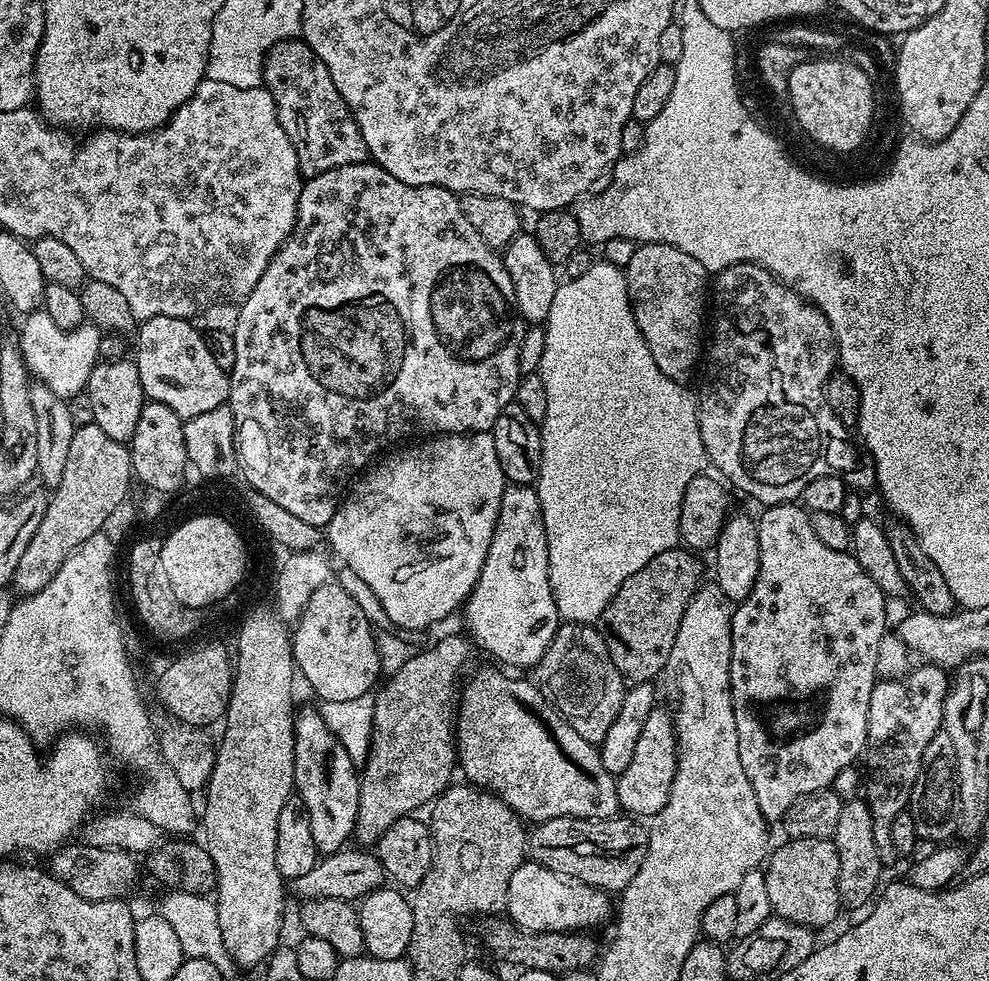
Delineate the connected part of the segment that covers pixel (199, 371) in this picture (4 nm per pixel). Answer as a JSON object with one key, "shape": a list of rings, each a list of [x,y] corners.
{"shape":[[[169,316],[150,318],[139,325],[136,344],[134,340],[134,359],[145,397],[170,406],[183,421],[228,402],[228,372],[214,362],[205,333],[192,324],[195,323]]]}

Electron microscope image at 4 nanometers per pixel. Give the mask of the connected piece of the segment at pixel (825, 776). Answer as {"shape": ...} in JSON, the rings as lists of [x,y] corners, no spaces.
{"shape":[[[799,503],[769,504],[758,516],[758,546],[760,547],[760,565],[758,582],[746,599],[735,605],[732,613],[732,657],[730,658],[730,686],[732,687],[732,709],[734,722],[738,730],[738,758],[742,758],[742,770],[754,786],[754,796],[758,798],[758,808],[764,819],[769,822],[783,821],[784,816],[806,794],[814,794],[823,788],[832,788],[838,774],[856,764],[860,752],[865,751],[868,743],[868,715],[870,714],[870,694],[878,683],[876,667],[878,666],[878,642],[882,642],[884,633],[889,627],[888,608],[884,591],[858,566],[851,551],[839,552],[830,550],[814,534],[810,526],[810,515]]]}

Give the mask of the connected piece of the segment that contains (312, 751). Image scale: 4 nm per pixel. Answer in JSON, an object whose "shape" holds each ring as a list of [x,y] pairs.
{"shape":[[[315,711],[299,713],[294,726],[296,741],[294,742],[294,792],[303,800],[310,814],[310,831],[314,833],[314,846],[320,856],[329,856],[338,852],[353,839],[358,816],[358,798],[360,797],[360,772],[357,761],[346,754],[342,742],[334,738],[334,734],[325,726]]]}

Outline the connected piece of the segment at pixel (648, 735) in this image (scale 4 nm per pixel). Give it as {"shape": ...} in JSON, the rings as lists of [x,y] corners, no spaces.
{"shape":[[[657,706],[650,718],[646,718],[642,734],[638,734],[638,746],[634,746],[630,766],[626,766],[626,770],[616,777],[618,802],[629,817],[651,818],[660,813],[662,806],[666,806],[674,782],[677,759],[676,726],[672,722],[672,712],[663,712],[663,707]]]}

